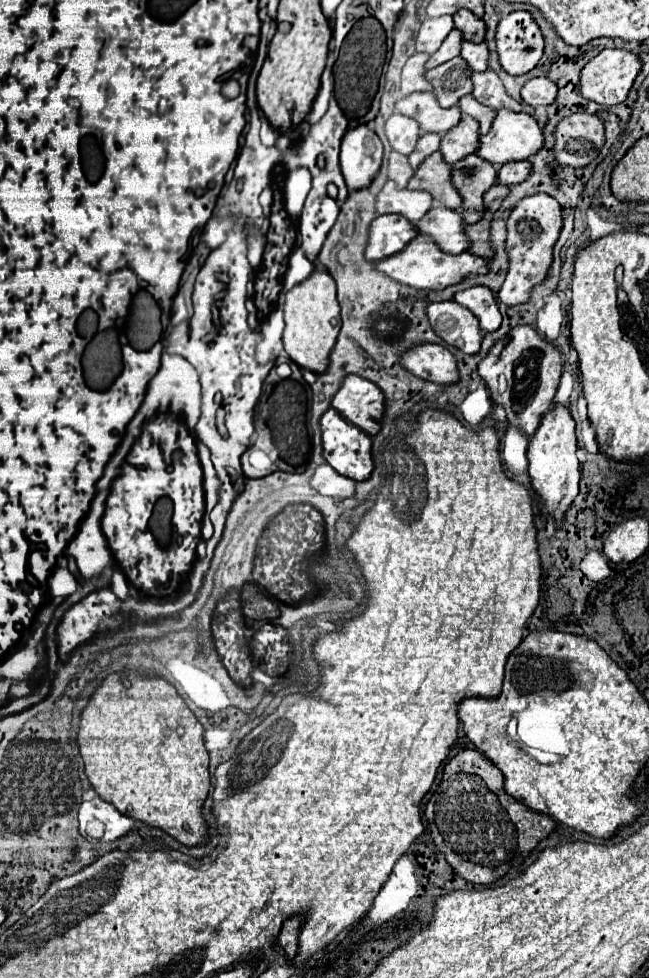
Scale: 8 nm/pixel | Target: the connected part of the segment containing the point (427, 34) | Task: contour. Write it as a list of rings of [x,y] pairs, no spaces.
[[[450,15],[438,17],[438,19],[426,19],[416,35],[416,51],[420,53],[436,53],[446,35],[454,29],[454,21]]]

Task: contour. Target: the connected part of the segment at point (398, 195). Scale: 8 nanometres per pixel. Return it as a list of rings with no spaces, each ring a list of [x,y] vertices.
[[[386,183],[376,197],[376,213],[398,213],[410,223],[416,223],[432,207],[432,197],[426,191],[398,189],[394,183]]]

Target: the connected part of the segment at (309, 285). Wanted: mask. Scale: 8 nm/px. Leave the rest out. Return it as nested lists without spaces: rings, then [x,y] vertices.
[[[324,267],[314,269],[308,279],[294,285],[286,293],[284,321],[286,327],[284,327],[282,343],[288,357],[304,369],[322,371],[322,367],[326,367],[326,359],[340,331],[340,305],[336,301],[336,283]]]

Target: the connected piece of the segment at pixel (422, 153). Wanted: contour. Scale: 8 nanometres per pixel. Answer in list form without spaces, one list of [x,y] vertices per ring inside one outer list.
[[[426,133],[418,139],[418,145],[416,149],[408,155],[408,163],[412,169],[416,169],[428,155],[432,155],[434,151],[440,149],[440,135],[434,135],[434,133]]]

